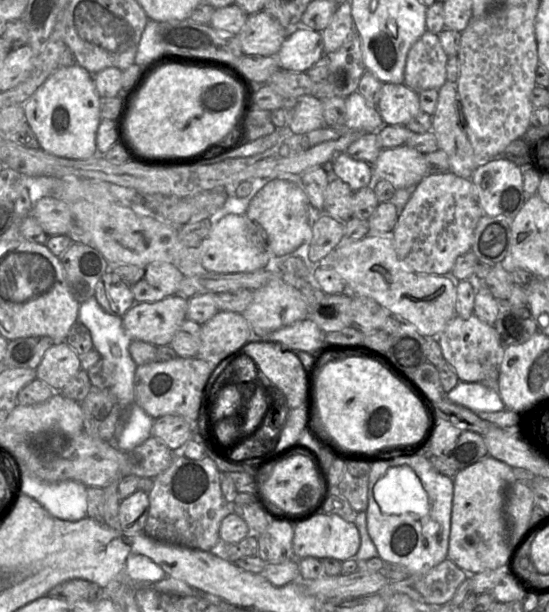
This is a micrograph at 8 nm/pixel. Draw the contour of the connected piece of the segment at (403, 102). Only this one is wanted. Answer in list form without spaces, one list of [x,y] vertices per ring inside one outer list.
[[[383,83],[377,110],[384,124],[403,126],[422,111],[419,94],[394,83]]]

